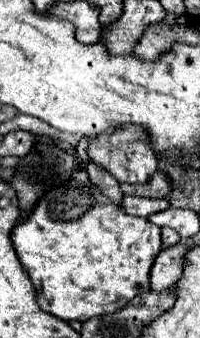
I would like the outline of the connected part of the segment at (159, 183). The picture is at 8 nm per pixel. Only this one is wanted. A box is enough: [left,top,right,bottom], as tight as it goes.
[121,171,173,199]

